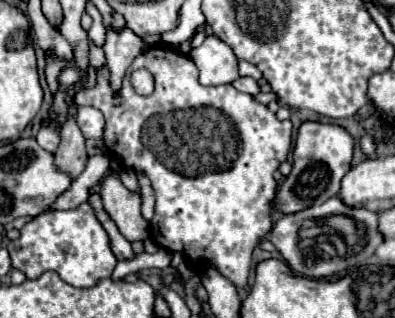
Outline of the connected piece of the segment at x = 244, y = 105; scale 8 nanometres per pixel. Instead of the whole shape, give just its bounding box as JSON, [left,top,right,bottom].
[76,47,292,287]

